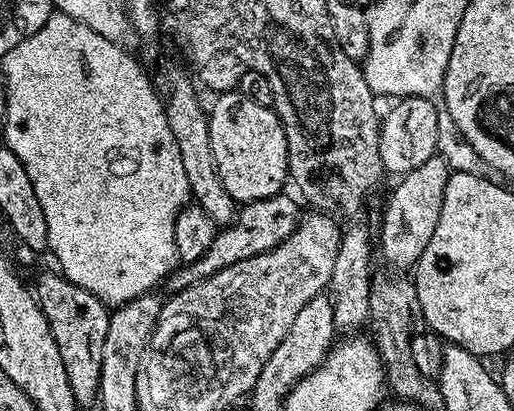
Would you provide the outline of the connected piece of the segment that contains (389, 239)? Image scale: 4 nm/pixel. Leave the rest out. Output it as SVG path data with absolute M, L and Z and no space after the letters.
M440 154L432 155L427 161L423 161L423 165L419 165L419 169L411 169L406 175L400 176L396 180L397 188L389 195L389 200L385 203L385 216L381 219L381 247L379 243L379 251L385 254L385 259L389 263L394 263L394 268L405 269L401 267L412 268L416 264L417 258L423 253L423 249L427 249L427 241L431 241L431 236L435 233L435 225L439 225L439 209L443 209L443 193L447 189L447 181L449 180L451 172L445 160L441 158Z

